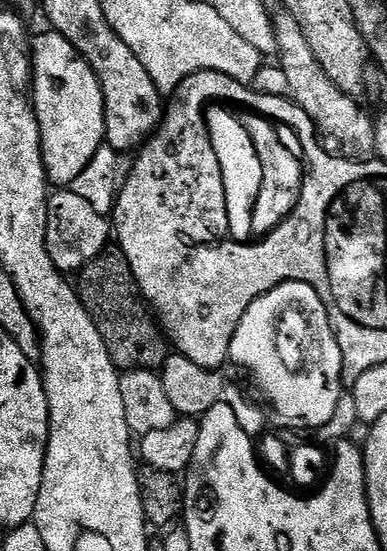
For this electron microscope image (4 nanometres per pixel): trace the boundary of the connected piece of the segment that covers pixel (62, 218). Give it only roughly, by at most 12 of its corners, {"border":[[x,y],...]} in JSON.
{"border":[[72,189],[47,200],[46,250],[62,273],[108,248],[112,224]]}

